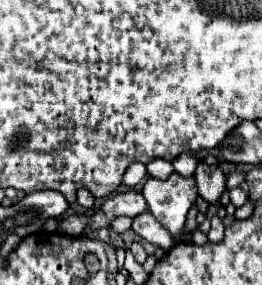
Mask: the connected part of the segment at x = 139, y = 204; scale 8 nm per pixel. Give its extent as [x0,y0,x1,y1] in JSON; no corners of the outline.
[101,191,147,222]

